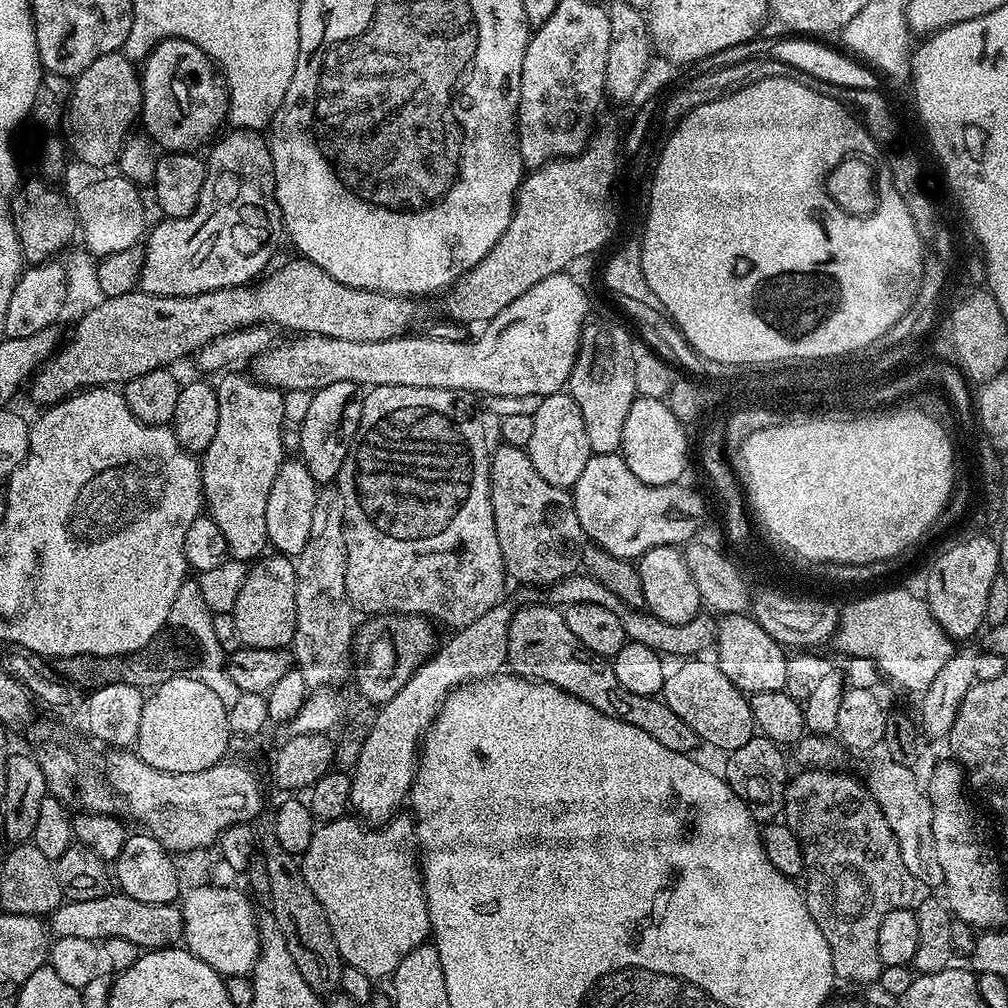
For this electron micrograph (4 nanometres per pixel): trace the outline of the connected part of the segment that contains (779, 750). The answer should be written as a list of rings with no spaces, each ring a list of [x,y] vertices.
[[[754,734],[746,746],[738,746],[738,750],[727,753],[722,769],[724,781],[748,803],[752,816],[758,822],[772,822],[781,815],[784,807],[784,795],[788,789],[790,771],[784,761],[785,749],[775,744],[770,738]]]

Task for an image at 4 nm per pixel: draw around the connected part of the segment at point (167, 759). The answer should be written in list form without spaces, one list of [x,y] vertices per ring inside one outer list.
[[[181,674],[164,680],[155,685],[147,693],[142,706],[142,722],[138,726],[138,738],[135,751],[150,766],[167,772],[205,772],[210,766],[221,763],[228,752],[228,725],[229,705],[208,684],[195,680],[189,674]]]

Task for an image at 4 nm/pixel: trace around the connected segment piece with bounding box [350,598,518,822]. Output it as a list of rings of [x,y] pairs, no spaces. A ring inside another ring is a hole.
[[[511,598],[495,604],[482,618],[470,622],[470,626],[453,631],[448,641],[441,643],[430,657],[416,670],[408,682],[390,698],[390,702],[379,705],[376,717],[360,744],[360,753],[356,756],[356,769],[351,769],[352,777],[352,803],[356,808],[355,815],[364,822],[383,822],[391,820],[393,816],[401,811],[400,803],[409,799],[412,791],[412,783],[416,777],[416,765],[420,745],[429,724],[435,720],[444,699],[449,696],[455,688],[464,684],[471,684],[474,680],[484,680],[487,676],[495,676],[505,667],[507,661],[507,627],[510,626],[513,612],[518,608],[517,602]]]

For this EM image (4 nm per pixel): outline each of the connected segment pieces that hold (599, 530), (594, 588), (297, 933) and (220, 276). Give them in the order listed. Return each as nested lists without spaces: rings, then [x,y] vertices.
[[[598,453],[590,457],[582,474],[578,474],[578,482],[573,484],[570,491],[574,510],[578,514],[578,522],[582,526],[585,537],[595,547],[606,550],[623,560],[639,561],[646,550],[658,546],[683,545],[691,541],[692,536],[704,524],[704,515],[709,515],[710,508],[705,497],[700,496],[692,488],[683,488],[683,483],[663,484],[654,486],[634,478],[634,470],[626,466],[623,455],[617,453]]]
[[[587,574],[568,576],[565,580],[560,580],[557,584],[551,585],[547,592],[549,596],[547,596],[547,599],[556,606],[567,606],[569,604],[606,606],[606,610],[610,610],[610,614],[614,614],[618,618],[618,622],[622,622],[624,635],[628,640],[642,642],[642,646],[650,646],[650,650],[660,653],[661,657],[664,658],[669,658],[668,656],[696,658],[707,653],[704,651],[707,648],[709,651],[716,642],[717,621],[711,615],[701,614],[690,618],[690,622],[682,622],[681,624],[662,622],[662,618],[658,618],[650,611],[637,610],[626,606],[626,602],[622,602],[622,598],[610,594],[610,590],[606,590],[606,586],[602,586],[602,582],[598,582],[594,577]]]
[[[268,808],[261,811],[254,821],[258,856],[264,861],[266,874],[269,875],[270,890],[266,893],[267,899],[270,899],[269,911],[286,940],[286,946],[293,955],[294,964],[298,967],[302,980],[316,992],[330,994],[339,987],[342,967],[333,931],[330,930],[329,919],[326,918],[321,903],[314,898],[313,892],[306,886],[297,857],[283,850],[282,844],[278,842],[274,818],[275,811]]]
[[[233,127],[231,131],[225,131],[207,149],[208,173],[198,206],[194,206],[194,210],[186,218],[161,219],[161,224],[153,232],[151,229],[147,233],[146,243],[142,248],[144,265],[139,291],[155,296],[197,296],[219,288],[236,288],[240,284],[255,281],[273,263],[271,260],[278,248],[277,241],[280,236],[283,237],[284,231],[277,205],[273,160],[270,158],[268,141],[263,131],[254,128]]]

